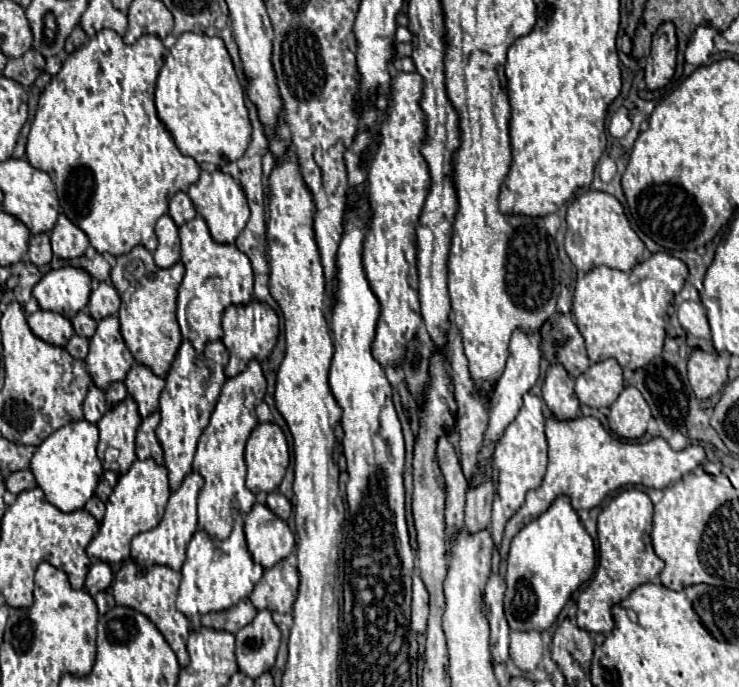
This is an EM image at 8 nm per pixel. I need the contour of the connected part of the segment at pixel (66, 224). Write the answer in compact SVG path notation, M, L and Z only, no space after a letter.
M64 213L58 215L58 221L50 233L50 241L54 255L60 259L80 257L88 247L86 233L80 227L76 227L68 217L64 217Z

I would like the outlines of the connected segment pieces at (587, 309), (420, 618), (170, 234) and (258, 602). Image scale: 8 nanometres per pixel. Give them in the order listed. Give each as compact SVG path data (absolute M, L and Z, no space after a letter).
M654 253L628 273L610 267L594 267L582 275L576 283L572 315L586 339L590 361L598 363L614 357L626 369L640 369L658 357L666 337L666 309L682 289L686 277L686 263L668 253Z
M416 575L412 585L412 631L422 635L426 631L428 621L428 591L422 583L422 579Z
M162 215L156 223L158 249L154 251L154 261L158 267L172 267L180 261L180 237L178 227L170 215Z
M286 559L266 569L262 579L256 583L250 601L256 609L270 609L278 613L292 611L298 591L298 569Z

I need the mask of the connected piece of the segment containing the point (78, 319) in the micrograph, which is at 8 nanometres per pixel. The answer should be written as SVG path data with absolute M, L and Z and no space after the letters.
M78 311L74 317L72 317L72 325L74 325L74 331L76 335L82 335L82 337L92 337L94 331L96 331L96 321L86 313L86 311Z

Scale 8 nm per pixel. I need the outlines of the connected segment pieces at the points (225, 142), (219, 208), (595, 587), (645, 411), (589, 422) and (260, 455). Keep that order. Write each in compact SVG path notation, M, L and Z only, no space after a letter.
M184 33L178 37L174 47L170 47L170 55L164 61L164 67L160 69L158 83L156 83L156 111L172 139L176 141L176 147L202 163L214 163L216 167L222 167L226 163L232 163L240 159L250 143L250 117L248 109L244 105L244 89L236 77L232 59L226 51L226 45L220 37L208 37L204 33Z
M220 169L216 171L202 171L200 179L196 183L190 185L188 195L198 211L198 215L202 215L208 223L210 235L214 237L214 241L218 243L234 243L234 239L240 235L240 231L244 229L248 217L250 217L250 209L248 209L248 201L246 201L246 193L242 189L242 185L228 173L222 173Z
M628 489L614 497L598 515L598 543L600 563L592 581L578 597L578 627L590 633L610 633L614 629L612 607L626 599L638 585L652 581L662 569L664 561L656 557L650 541L654 505L644 491Z
M624 387L620 397L610 407L608 425L624 439L638 439L646 433L651 417L651 409L648 409L642 393L636 387Z
M552 413L546 417L546 439L548 439L548 471L538 489L526 493L524 505L510 517L504 529L500 551L500 575L506 573L506 557L512 537L540 513L544 513L558 495L568 495L572 507L592 509L604 501L604 497L620 489L622 485L644 485L654 489L664 489L682 475L694 471L704 461L704 449L700 445L690 445L682 451L672 451L662 437L654 437L646 443L630 443L612 437L598 419L576 417L558 419Z
M258 423L246 443L246 487L258 493L278 489L290 463L288 443L276 423Z

